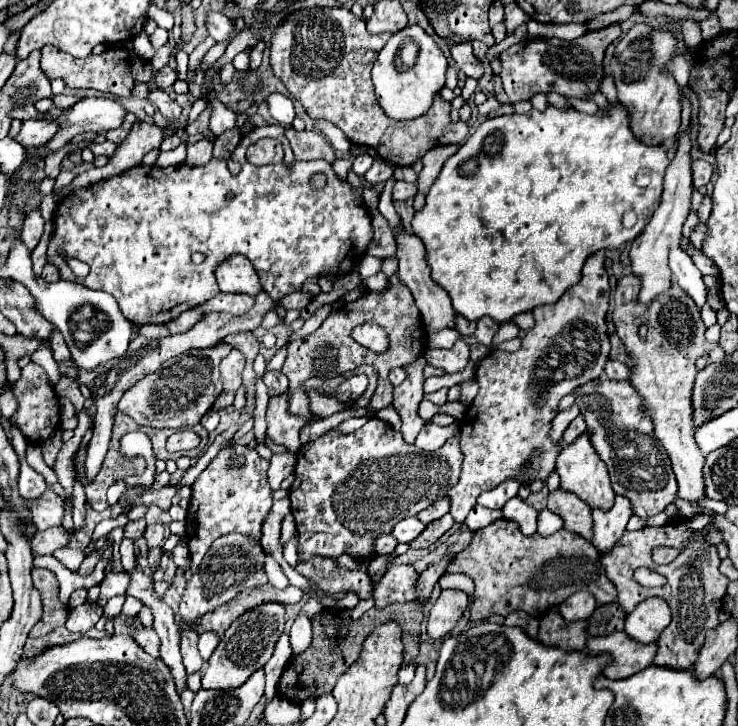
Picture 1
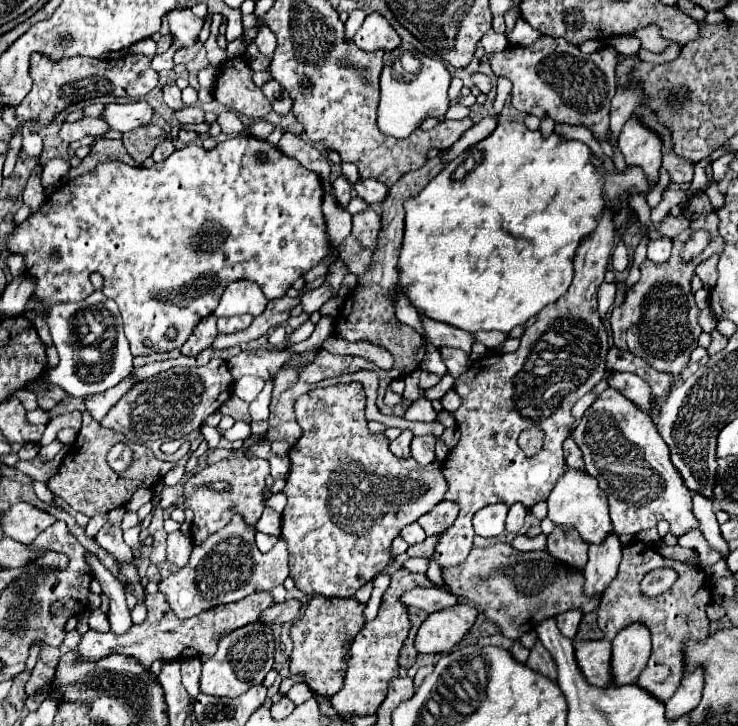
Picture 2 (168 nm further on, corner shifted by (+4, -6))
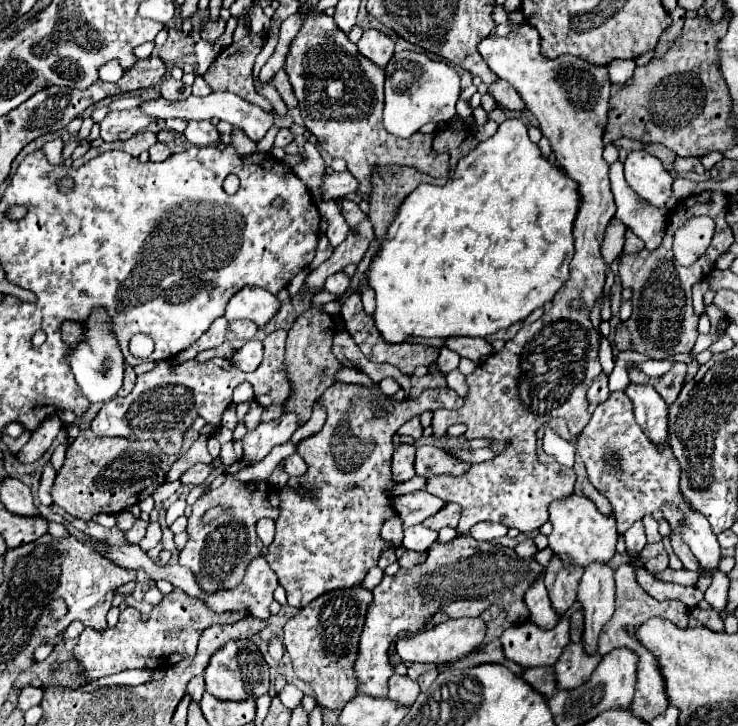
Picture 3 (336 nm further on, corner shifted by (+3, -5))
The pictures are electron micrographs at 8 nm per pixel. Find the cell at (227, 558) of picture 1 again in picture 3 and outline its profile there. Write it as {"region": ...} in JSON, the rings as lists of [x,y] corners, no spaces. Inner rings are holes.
{"region":[[[234,463],[226,469],[226,481],[210,491],[204,493],[194,505],[192,505],[192,517],[188,519],[188,543],[180,551],[180,565],[186,565],[194,571],[198,585],[204,591],[218,591],[224,587],[234,589],[240,579],[244,577],[244,571],[248,563],[260,555],[262,541],[256,535],[256,523],[264,517],[275,522],[280,517],[280,497],[278,489],[272,487],[268,481],[238,481],[234,475],[244,469],[244,465]],[[216,505],[232,507],[230,513],[222,513],[220,517],[212,519],[210,523],[204,521],[204,513]]]}

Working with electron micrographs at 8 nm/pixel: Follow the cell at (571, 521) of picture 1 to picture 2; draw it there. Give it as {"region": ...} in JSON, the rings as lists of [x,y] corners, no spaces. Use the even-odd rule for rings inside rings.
{"region":[[[555,526],[549,534],[547,550],[551,556],[575,568],[583,568],[587,562],[587,544],[575,534],[575,530],[563,530],[561,526]]]}

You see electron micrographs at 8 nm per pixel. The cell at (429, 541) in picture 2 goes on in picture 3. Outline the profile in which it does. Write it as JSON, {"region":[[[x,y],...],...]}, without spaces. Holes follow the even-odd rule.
{"region":[[[404,551],[404,555],[398,559],[402,569],[412,569],[424,561],[426,561],[426,553],[416,553],[416,551]]]}

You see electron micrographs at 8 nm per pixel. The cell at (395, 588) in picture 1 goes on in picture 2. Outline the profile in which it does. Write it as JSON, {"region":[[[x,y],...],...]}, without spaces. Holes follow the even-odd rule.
{"region":[[[439,586],[433,588],[411,588],[401,596],[401,602],[405,606],[415,606],[415,608],[423,608],[425,612],[435,612],[435,610],[443,610],[447,606],[457,604],[457,596],[445,592]]]}

